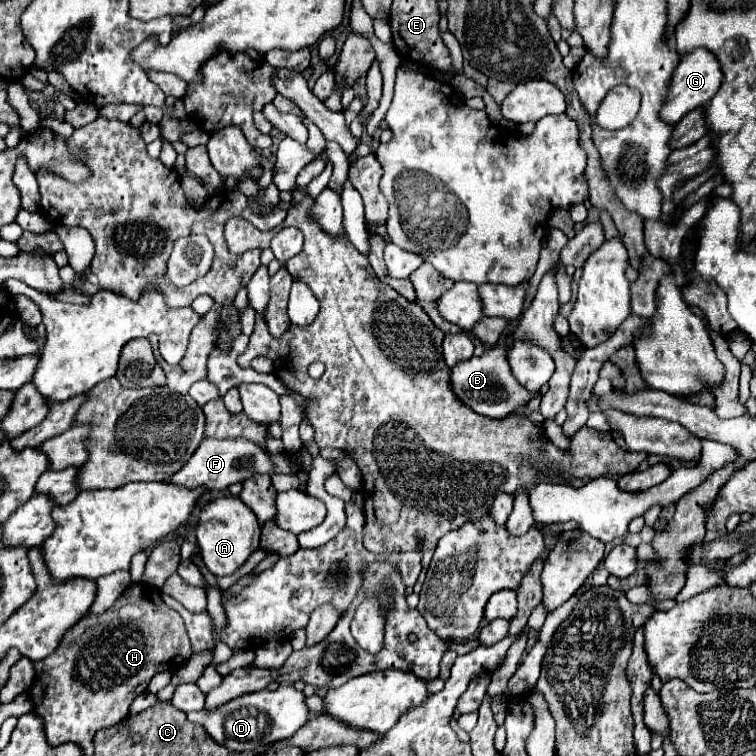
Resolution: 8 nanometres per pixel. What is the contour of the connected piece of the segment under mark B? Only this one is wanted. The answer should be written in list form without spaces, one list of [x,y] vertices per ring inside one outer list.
[[[522,314],[514,320],[508,322],[508,328],[504,330],[504,336],[500,336],[500,340],[496,342],[494,348],[486,348],[484,354],[480,356],[472,356],[470,360],[464,360],[462,364],[456,364],[450,370],[450,380],[452,380],[452,390],[456,392],[458,400],[464,400],[464,404],[468,404],[468,408],[480,412],[488,412],[488,414],[480,414],[480,416],[488,416],[488,418],[508,418],[512,416],[520,406],[526,406],[532,398],[534,392],[528,392],[512,374],[508,360],[506,360],[506,350],[504,350],[504,340],[508,340],[516,328],[516,324],[520,324]]]

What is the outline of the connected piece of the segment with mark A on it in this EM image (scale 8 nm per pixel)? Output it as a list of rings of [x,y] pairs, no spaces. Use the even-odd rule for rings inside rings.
[[[220,496],[208,502],[200,510],[200,522],[194,532],[204,564],[216,576],[234,574],[234,570],[238,570],[246,562],[246,558],[254,550],[258,550],[260,542],[260,524],[256,520],[256,514],[246,508],[246,504],[236,496]]]

